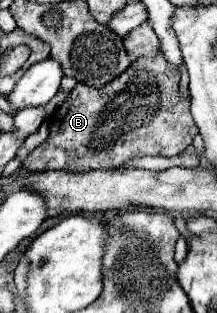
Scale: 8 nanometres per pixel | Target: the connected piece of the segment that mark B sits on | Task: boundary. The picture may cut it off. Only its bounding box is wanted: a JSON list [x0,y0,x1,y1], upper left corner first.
[23,52,199,172]

